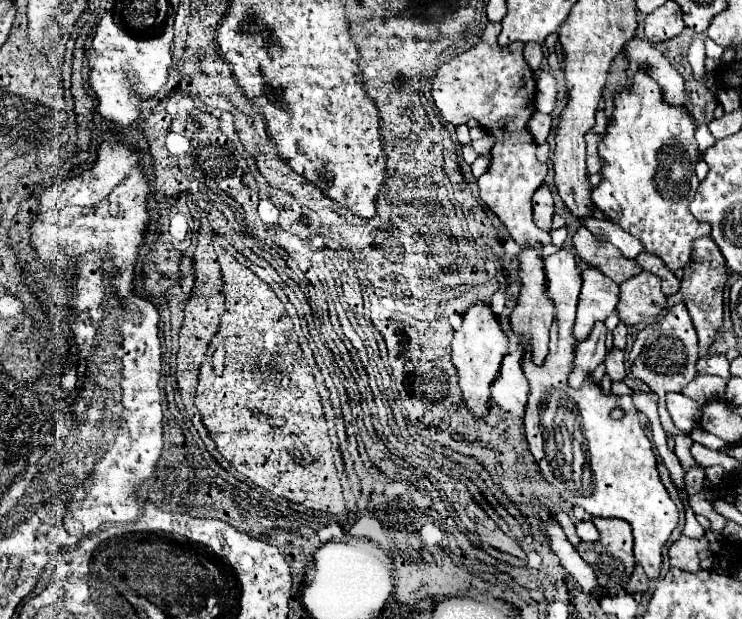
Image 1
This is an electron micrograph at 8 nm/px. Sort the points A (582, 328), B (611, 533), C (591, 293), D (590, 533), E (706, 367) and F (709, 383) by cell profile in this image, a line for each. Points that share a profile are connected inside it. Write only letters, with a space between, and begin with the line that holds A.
A C
B
D
E
F

